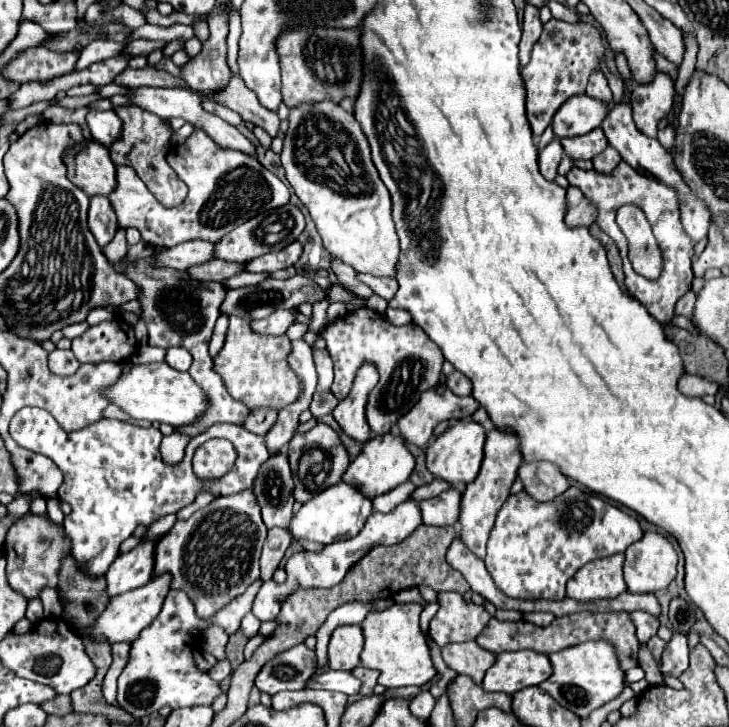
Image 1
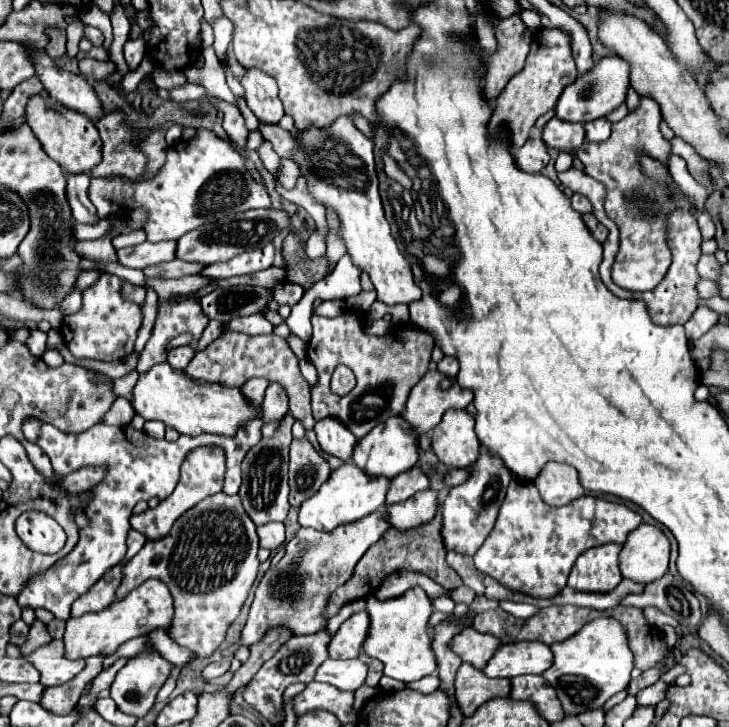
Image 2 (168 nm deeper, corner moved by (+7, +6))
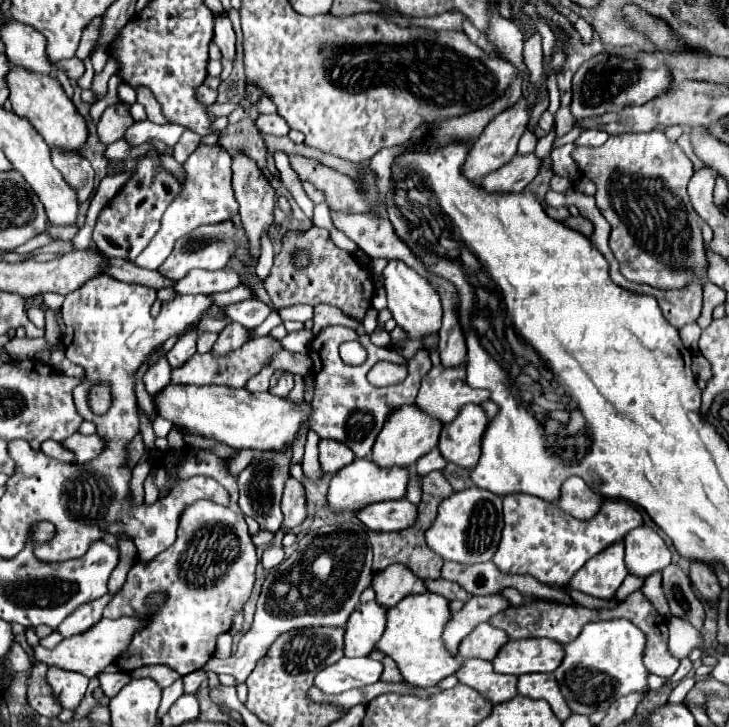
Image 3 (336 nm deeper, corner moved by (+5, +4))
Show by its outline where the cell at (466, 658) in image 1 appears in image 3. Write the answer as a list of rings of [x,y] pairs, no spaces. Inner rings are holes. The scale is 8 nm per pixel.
[[[479,624],[465,640],[459,644],[459,654],[463,658],[481,658],[481,660],[493,660],[501,646],[507,644],[505,632],[499,628],[493,628],[491,624]]]

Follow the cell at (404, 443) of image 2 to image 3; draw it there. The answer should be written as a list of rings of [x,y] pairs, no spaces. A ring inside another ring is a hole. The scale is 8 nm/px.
[[[405,406],[399,408],[397,412],[393,412],[389,416],[389,420],[385,422],[383,430],[379,432],[375,444],[373,444],[373,454],[371,460],[379,466],[379,468],[393,468],[393,466],[401,466],[407,470],[413,470],[417,460],[421,456],[425,456],[427,452],[431,452],[437,446],[439,440],[439,432],[441,432],[441,422],[431,418],[429,414],[421,412],[417,406]]]

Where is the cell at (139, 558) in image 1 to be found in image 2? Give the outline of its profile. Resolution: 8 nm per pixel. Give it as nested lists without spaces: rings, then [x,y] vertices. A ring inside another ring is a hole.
[[[121,564],[109,570],[75,606],[71,606],[71,616],[83,616],[87,612],[99,612],[105,610],[115,600],[115,590],[121,584]]]

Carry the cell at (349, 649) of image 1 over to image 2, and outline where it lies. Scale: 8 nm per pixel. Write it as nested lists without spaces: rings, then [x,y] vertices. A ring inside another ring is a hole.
[[[357,612],[347,618],[329,644],[331,658],[357,658],[369,632],[369,614]]]

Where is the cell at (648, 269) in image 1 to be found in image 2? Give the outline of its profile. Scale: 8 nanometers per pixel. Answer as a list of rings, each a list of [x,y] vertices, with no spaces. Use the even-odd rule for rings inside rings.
[[[641,98],[641,104],[635,112],[627,114],[621,122],[611,126],[611,136],[605,142],[595,142],[595,144],[583,142],[583,146],[577,150],[577,158],[583,162],[589,176],[601,182],[607,190],[605,212],[611,220],[615,220],[619,228],[619,250],[611,268],[611,278],[617,286],[625,290],[639,290],[639,292],[653,290],[665,278],[671,266],[671,248],[667,246],[667,216],[675,212],[677,206],[675,202],[671,202],[671,198],[667,198],[667,194],[663,194],[663,190],[659,190],[659,186],[655,186],[655,182],[651,182],[651,178],[643,174],[639,166],[639,154],[647,154],[655,160],[661,160],[667,166],[667,160],[671,156],[671,144],[663,138],[659,124],[661,124],[659,104],[651,98]]]

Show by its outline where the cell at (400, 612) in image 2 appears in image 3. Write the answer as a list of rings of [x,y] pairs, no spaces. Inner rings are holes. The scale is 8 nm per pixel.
[[[435,592],[425,594],[411,594],[403,598],[399,604],[387,608],[387,624],[381,640],[377,642],[377,650],[385,656],[393,658],[401,676],[415,686],[435,686],[441,678],[451,676],[457,672],[461,662],[447,654],[441,632],[447,624],[451,612],[449,612],[449,600]]]

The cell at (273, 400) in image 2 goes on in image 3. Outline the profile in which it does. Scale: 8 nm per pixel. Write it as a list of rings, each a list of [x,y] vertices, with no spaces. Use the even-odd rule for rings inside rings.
[[[283,374],[283,376],[279,378],[279,382],[277,382],[269,392],[273,392],[273,396],[287,398],[291,390],[293,390],[293,374]]]

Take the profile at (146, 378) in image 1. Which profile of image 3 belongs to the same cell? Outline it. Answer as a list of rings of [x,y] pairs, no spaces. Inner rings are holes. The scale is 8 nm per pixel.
[[[167,384],[161,392],[153,394],[153,404],[157,410],[157,416],[167,418],[177,426],[179,430],[191,434],[191,436],[203,436],[203,438],[215,438],[217,442],[223,442],[231,448],[253,448],[253,450],[281,450],[285,444],[293,444],[293,438],[301,426],[303,420],[309,420],[311,408],[303,402],[301,406],[293,406],[285,398],[271,396],[269,392],[249,392],[247,388],[231,388],[231,386],[193,386],[193,384]]]

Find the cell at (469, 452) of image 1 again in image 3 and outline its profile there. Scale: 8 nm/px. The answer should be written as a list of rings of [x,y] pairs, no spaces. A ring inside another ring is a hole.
[[[465,404],[457,420],[443,424],[439,436],[439,450],[447,462],[461,468],[475,468],[481,456],[481,436],[489,418],[481,406]]]

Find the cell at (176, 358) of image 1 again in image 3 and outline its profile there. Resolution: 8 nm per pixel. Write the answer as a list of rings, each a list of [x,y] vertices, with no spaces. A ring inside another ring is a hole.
[[[195,330],[193,332],[187,332],[187,334],[183,334],[179,340],[177,340],[177,344],[169,350],[169,364],[173,366],[173,368],[179,368],[181,364],[185,364],[197,350],[195,350],[195,342],[197,342],[197,334],[195,334]]]

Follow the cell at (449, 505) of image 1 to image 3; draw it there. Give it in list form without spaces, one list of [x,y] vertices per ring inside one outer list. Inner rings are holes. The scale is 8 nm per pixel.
[[[389,500],[381,504],[369,504],[357,512],[357,518],[375,532],[401,532],[417,522],[417,506],[401,500]]]

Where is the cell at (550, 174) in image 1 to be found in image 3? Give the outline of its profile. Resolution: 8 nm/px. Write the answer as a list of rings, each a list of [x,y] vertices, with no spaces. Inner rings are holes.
[[[517,154],[497,172],[481,178],[481,186],[489,192],[521,192],[539,172],[541,160],[531,154]]]

